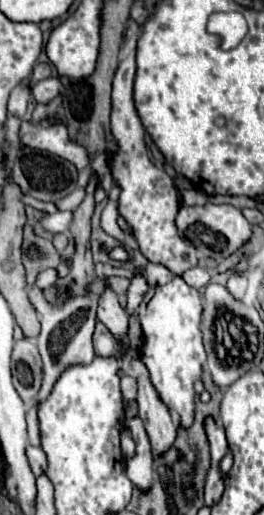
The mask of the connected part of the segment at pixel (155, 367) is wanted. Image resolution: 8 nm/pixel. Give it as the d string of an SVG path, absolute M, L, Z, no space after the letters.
M182 277L172 279L164 287L152 289L140 307L140 325L144 333L144 343L140 347L140 361L144 361L150 381L162 399L162 403L180 417L180 425L188 429L194 421L194 381L202 377L202 367L206 363L206 351L202 345L202 301L200 293L190 287Z

